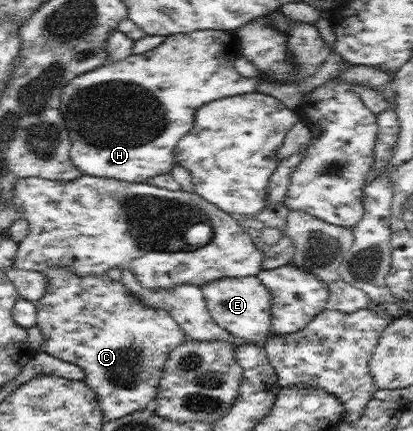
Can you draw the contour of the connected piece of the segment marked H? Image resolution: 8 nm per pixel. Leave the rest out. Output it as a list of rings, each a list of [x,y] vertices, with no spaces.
[[[200,29],[191,33],[177,33],[167,35],[163,43],[156,46],[155,49],[139,55],[131,54],[123,61],[110,61],[101,65],[90,72],[82,73],[72,79],[60,92],[60,110],[65,120],[66,128],[69,130],[69,137],[72,141],[70,150],[70,159],[75,168],[81,175],[95,177],[107,177],[119,181],[127,181],[130,185],[135,183],[145,183],[151,177],[165,175],[172,172],[175,162],[175,146],[181,141],[181,138],[190,131],[194,124],[194,113],[207,102],[220,100],[222,97],[238,96],[242,93],[253,93],[257,85],[262,82],[262,77],[243,77],[235,67],[236,59],[240,56],[239,39],[235,33],[229,30]]]

